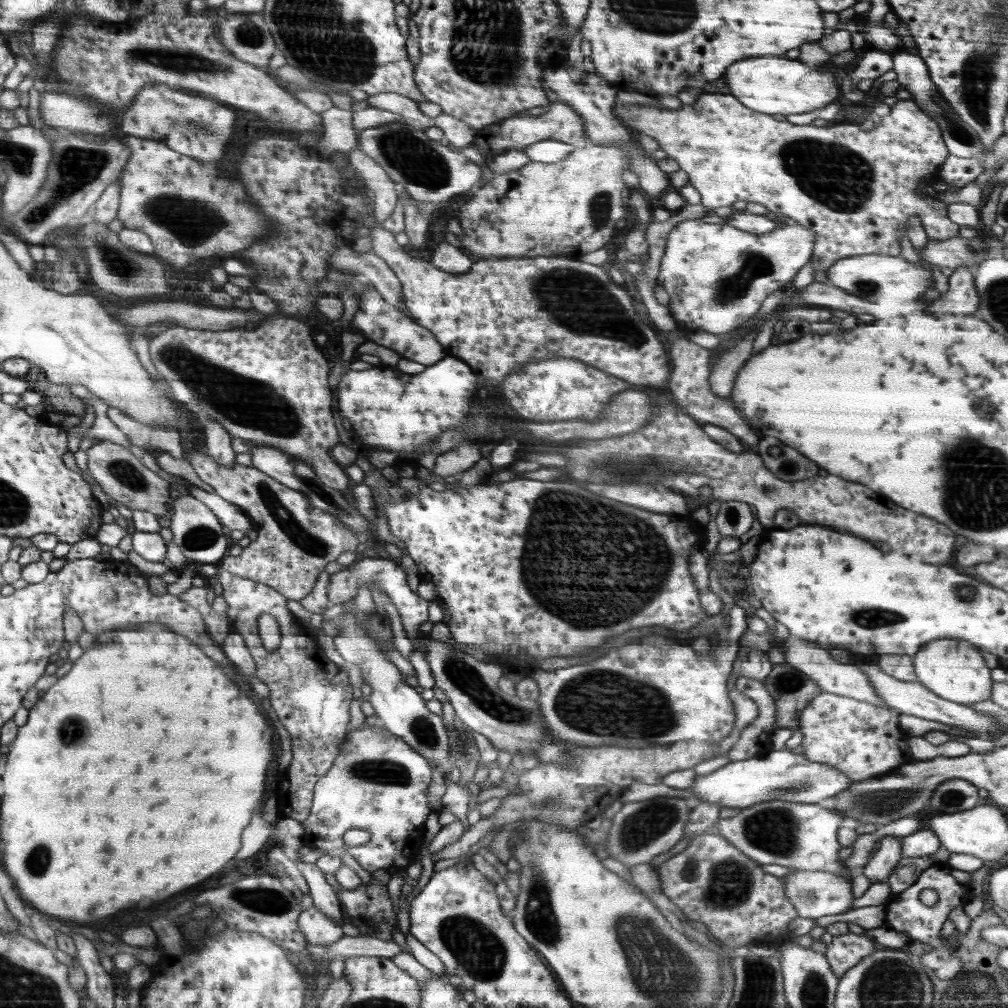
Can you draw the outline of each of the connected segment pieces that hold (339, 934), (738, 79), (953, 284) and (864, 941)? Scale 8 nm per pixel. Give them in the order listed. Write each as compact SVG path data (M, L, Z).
M316 905L300 913L298 926L309 944L328 946L344 936L340 923L324 915Z
M775 55L770 58L750 57L735 62L727 70L726 83L730 92L736 94L740 102L744 102L744 106L752 106L752 110L760 110L764 114L788 115L814 112L834 102L840 94L836 77L832 67L817 71L798 58L788 60L788 56Z
M959 267L949 277L949 288L946 293L937 294L932 304L927 305L926 312L936 314L973 314L980 308L980 295L974 287L974 274L970 269Z
M848 934L833 936L826 950L827 961L832 970L842 977L847 970L859 964L863 958L870 957L876 952L876 944L864 934Z

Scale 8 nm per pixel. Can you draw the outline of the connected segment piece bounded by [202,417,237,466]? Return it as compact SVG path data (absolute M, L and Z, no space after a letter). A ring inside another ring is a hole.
M208 417L202 418L205 423L208 453L224 465L236 465L236 452L232 448L232 438L234 438L234 435L222 423L211 420Z

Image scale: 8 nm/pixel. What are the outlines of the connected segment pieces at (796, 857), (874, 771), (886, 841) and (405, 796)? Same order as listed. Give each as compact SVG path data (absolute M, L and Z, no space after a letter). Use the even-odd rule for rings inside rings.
M772 800L743 808L734 817L719 819L717 834L723 835L725 839L728 839L728 842L739 847L748 858L756 860L760 865L775 864L798 870L820 870L838 874L844 870L845 862L845 859L838 855L840 848L842 848L842 843L839 841L842 820L844 820L844 815L840 811L823 808L818 803L806 804Z
M822 692L810 702L800 717L802 732L802 755L812 762L821 762L839 767L854 780L874 780L876 776L886 776L896 772L902 764L910 764L912 756L908 752L908 744L902 744L902 732L898 730L898 712L892 708L872 706L870 702L860 702L856 698Z
M884 836L880 840L880 847L872 858L868 859L861 873L872 882L887 882L901 858L902 849L897 837Z
M364 722L360 730L354 730L352 734L348 734L348 743L344 742L341 745L341 750L330 770L320 777L318 784L315 785L314 804L311 805L310 816L301 822L304 828L302 844L309 846L310 849L321 848L330 852L335 848L346 850L346 853L353 856L356 862L370 873L415 859L420 853L424 834L426 834L425 822L435 810L428 805L428 794L433 780L434 766L428 763L424 755L386 729L370 726ZM351 828L369 830L372 840L356 847L348 846L344 836Z

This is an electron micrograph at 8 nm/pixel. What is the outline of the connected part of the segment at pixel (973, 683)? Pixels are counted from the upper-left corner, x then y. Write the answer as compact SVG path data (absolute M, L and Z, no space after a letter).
M946 638L932 642L932 646L924 646L924 650L920 649L913 658L917 680L934 694L965 705L990 698L990 668L984 664L976 646L964 640Z

